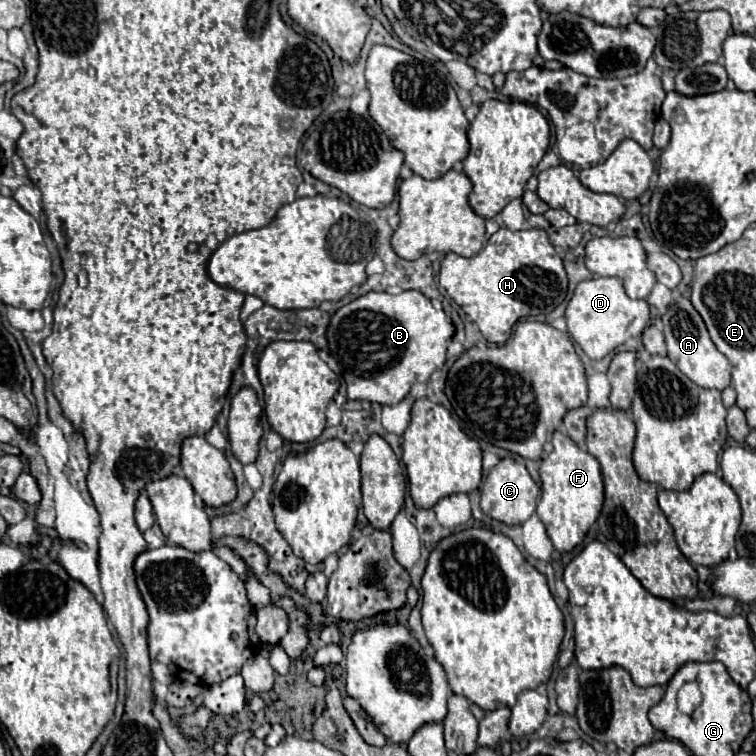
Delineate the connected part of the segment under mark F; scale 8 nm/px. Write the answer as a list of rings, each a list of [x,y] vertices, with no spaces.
[[[556,431],[552,445],[552,453],[542,461],[538,469],[542,481],[542,497],[536,507],[536,515],[544,523],[554,549],[564,553],[580,545],[592,523],[598,519],[604,501],[604,483],[598,461],[588,451],[582,451],[566,433]]]

